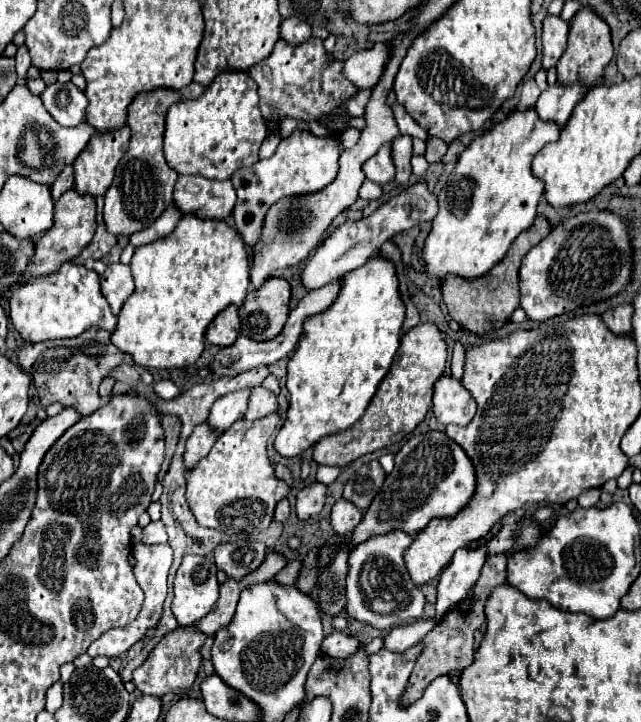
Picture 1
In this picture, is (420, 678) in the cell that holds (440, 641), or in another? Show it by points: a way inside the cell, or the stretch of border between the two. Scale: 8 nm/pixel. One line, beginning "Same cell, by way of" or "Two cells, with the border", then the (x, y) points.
Same cell, by way of (437, 660), (420, 677)

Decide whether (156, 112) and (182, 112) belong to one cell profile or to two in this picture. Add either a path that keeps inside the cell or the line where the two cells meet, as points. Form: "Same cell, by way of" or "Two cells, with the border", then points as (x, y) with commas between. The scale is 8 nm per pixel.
Two cells, with the border (179, 175), (168, 165), (164, 155), (163, 138), (166, 115), (168, 109), (174, 103), (200, 97), (206, 90), (206, 86)

